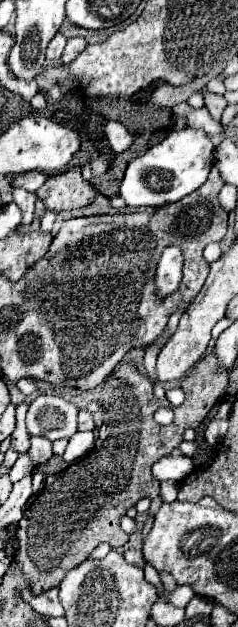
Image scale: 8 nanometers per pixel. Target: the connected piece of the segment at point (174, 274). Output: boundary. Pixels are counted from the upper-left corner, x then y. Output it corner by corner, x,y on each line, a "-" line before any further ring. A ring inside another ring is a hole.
168,247
164,249
158,269
156,269
156,285
158,285
158,295
164,297
178,289
182,277
182,253
178,247

